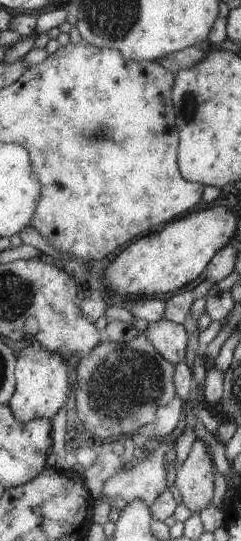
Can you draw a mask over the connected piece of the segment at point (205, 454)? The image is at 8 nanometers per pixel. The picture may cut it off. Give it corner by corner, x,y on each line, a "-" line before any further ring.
201,439
192,444
187,459
177,469
173,483
181,493
183,505
199,514
213,499
215,466
209,446

